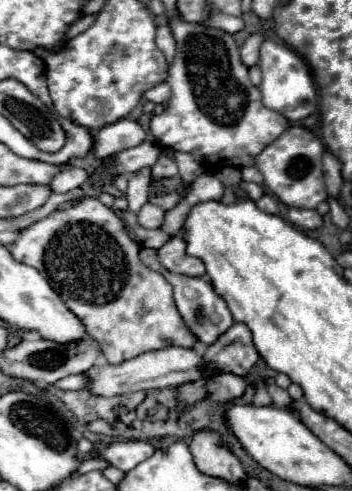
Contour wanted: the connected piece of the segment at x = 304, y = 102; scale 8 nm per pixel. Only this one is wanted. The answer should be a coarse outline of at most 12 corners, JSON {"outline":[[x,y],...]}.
{"outline":[[265,40],[259,90],[289,122],[317,110],[309,68],[291,48]]}

